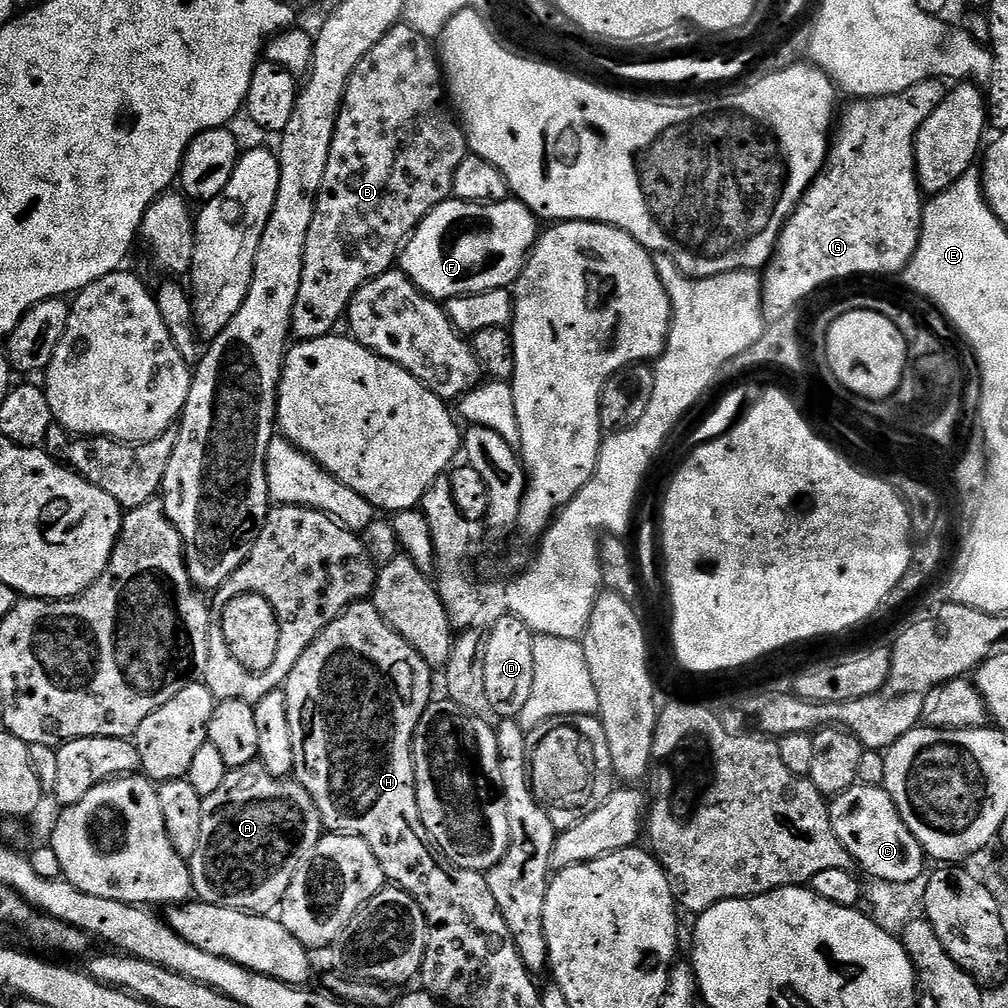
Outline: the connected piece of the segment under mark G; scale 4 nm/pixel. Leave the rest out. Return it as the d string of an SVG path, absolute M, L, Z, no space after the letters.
M933 78L924 80L920 84L910 86L910 90L906 90L902 94L853 99L851 101L852 105L845 112L843 109L839 113L838 127L835 129L834 135L830 140L828 158L824 162L824 171L816 176L814 183L808 187L806 194L793 210L792 217L784 223L784 229L780 231L780 237L776 243L772 259L768 261L766 267L763 269L764 314L769 321L775 322L789 315L793 310L796 310L796 307L807 296L814 295L823 284L832 284L835 280L846 279L847 276L884 276L887 272L900 274L908 267L909 262L912 260L912 255L920 244L920 228L924 224L924 210L926 207L925 201L923 199L920 201L922 189L920 187L920 179L916 176L916 135L922 126L922 122L926 122L926 118L930 118L930 114L934 114L934 110L944 101L946 95L946 87L944 88L944 86L946 84L943 79Z

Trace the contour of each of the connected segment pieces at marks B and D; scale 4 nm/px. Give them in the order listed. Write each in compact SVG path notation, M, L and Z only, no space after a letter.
M407 22L395 24L384 35L382 42L378 42L378 46L373 46L370 54L366 54L366 58L362 58L358 66L354 66L354 74L350 74L350 82L344 91L338 122L334 130L334 142L330 146L330 158L326 162L326 175L322 178L322 186L318 190L318 198L314 206L314 218L310 221L310 231L306 234L306 250L302 258L302 286L298 286L298 302L294 302L292 311L292 336L297 341L333 335L335 328L332 327L339 320L341 323L345 319L354 294L358 294L358 290L376 276L393 271L408 237L416 231L422 218L426 218L426 214L430 214L434 206L446 202L452 196L454 174L458 166L462 166L462 162L470 154L468 137L465 136L463 127L446 103L446 81L442 64L433 45L431 48L428 44L431 44L429 37L418 34L418 30L411 28Z
M504 614L504 617L493 626L487 629L482 659L482 678L486 682L486 702L491 711L497 712L500 718L519 717L522 706L530 699L530 690L534 690L534 642L536 636L518 617L511 614Z

